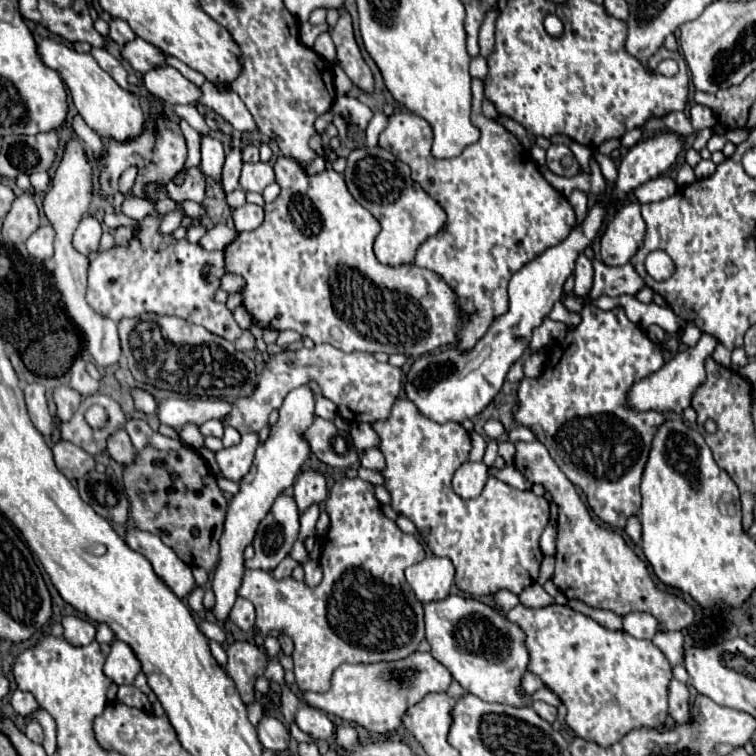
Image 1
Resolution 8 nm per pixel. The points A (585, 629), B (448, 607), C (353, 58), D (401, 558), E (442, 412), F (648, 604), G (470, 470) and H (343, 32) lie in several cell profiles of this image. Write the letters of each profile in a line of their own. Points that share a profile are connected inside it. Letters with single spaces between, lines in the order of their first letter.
A
B
C H
D
E
F
G

